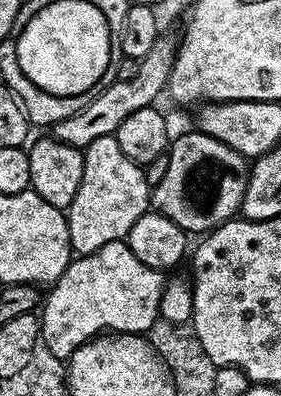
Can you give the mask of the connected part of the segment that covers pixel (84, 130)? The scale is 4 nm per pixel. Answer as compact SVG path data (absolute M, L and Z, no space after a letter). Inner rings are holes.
M164 41L156 42L154 47L141 59L139 73L135 73L131 81L117 79L110 83L107 89L103 89L103 93L99 93L99 97L95 97L95 101L88 103L82 111L52 124L52 138L60 143L70 143L72 147L83 149L88 143L95 141L95 137L107 137L116 133L119 125L123 125L123 121L127 121L131 113L144 107L152 107L158 102L156 99L160 97L161 90L167 87L173 74L174 58L174 44L164 43Z

